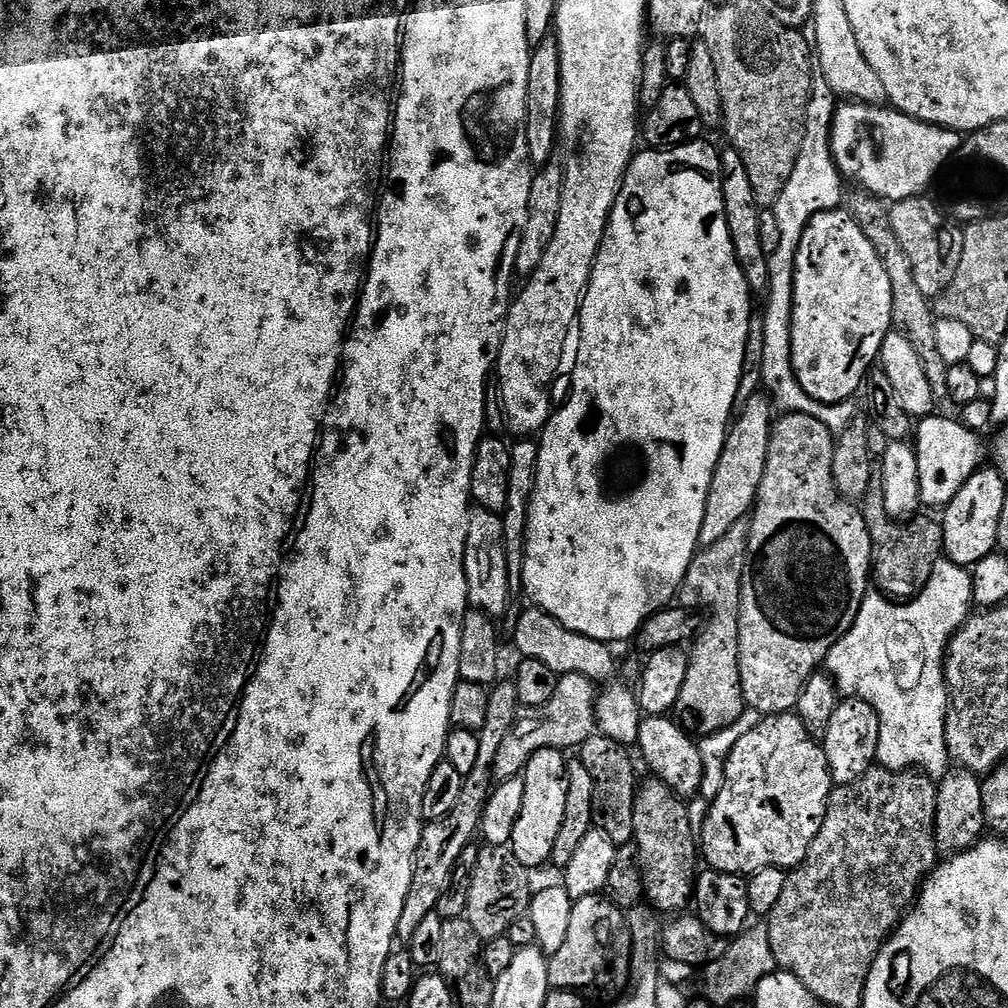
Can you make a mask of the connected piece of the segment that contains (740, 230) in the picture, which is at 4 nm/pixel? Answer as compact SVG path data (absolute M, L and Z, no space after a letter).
M731 146L723 149L720 166L724 173L722 194L724 195L724 213L730 230L732 245L736 251L736 260L740 263L742 274L746 278L749 289L756 294L767 293L768 290L768 258L764 250L764 232L760 229L762 209L758 198L754 198L754 186L750 186L750 174L746 174L746 165Z

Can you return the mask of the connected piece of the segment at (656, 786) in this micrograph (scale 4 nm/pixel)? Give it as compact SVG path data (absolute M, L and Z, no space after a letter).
M655 778L639 785L634 806L634 848L640 851L638 863L644 873L647 903L661 914L680 914L693 903L696 890L698 836L692 833L692 816L683 799Z

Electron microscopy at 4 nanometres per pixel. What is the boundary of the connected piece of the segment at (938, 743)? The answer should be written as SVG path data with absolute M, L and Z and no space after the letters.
M942 558L920 595L907 602L893 602L883 594L865 596L852 629L830 650L826 671L845 697L865 700L878 714L880 737L876 759L891 772L919 770L926 776L943 778L950 772L946 746L946 722L950 697L944 681L944 658L948 643L973 611L973 573L953 560Z

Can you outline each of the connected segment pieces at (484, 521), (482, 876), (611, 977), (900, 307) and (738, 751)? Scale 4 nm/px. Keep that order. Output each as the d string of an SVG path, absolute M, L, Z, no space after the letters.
M473 507L468 514L468 533L464 551L464 573L468 587L469 605L477 612L500 618L514 596L508 577L506 546L504 545L504 521L499 515L485 508Z
M485 845L482 848L476 862L473 861L472 864L469 898L464 916L474 927L474 932L478 934L481 941L489 942L488 940L494 940L504 935L521 915L523 917L529 911L534 887L532 888L530 882L531 871L519 862L509 845Z
M600 894L575 901L566 940L548 961L549 985L589 997L616 998L629 987L631 974L632 939L625 909Z
M863 190L857 191L853 198L850 211L858 226L870 238L870 246L878 254L882 266L886 266L886 274L890 277L890 294L892 295L892 326L895 331L904 336L910 346L914 346L918 358L922 358L922 370L926 370L926 378L930 378L930 390L934 390L937 398L947 397L946 374L949 365L938 351L937 339L935 338L935 326L938 319L937 313L930 305L929 297L918 290L918 282L914 282L914 272L910 266L910 260L906 258L906 250L898 242L898 238L892 229L892 223L888 217L889 209L885 201L879 196L871 195Z
M795 713L767 716L758 722L733 746L726 760L722 786L700 829L701 855L715 872L751 876L767 867L796 868L805 860L825 821L834 781L823 745L813 739Z

